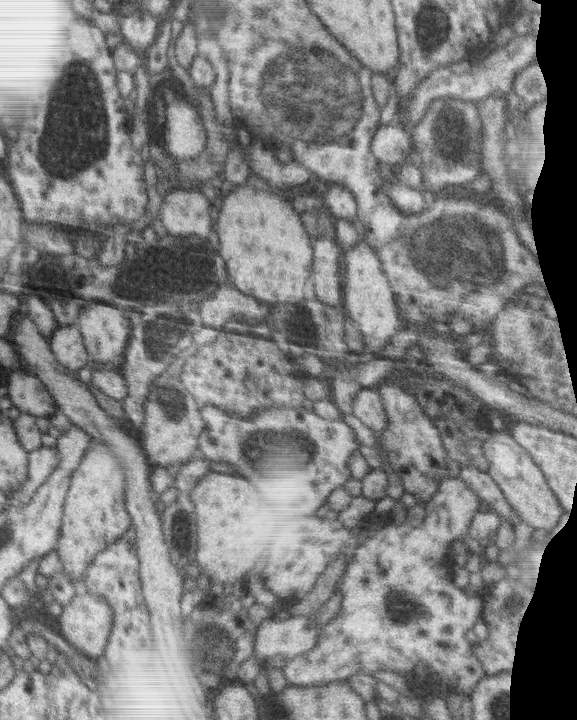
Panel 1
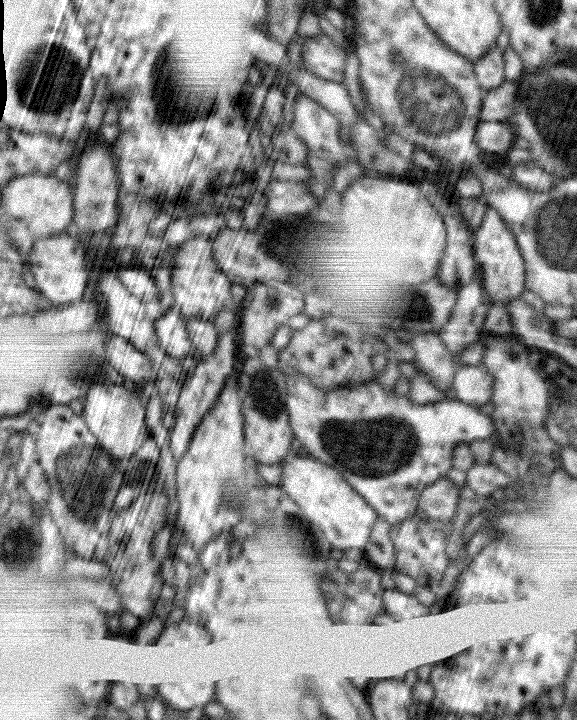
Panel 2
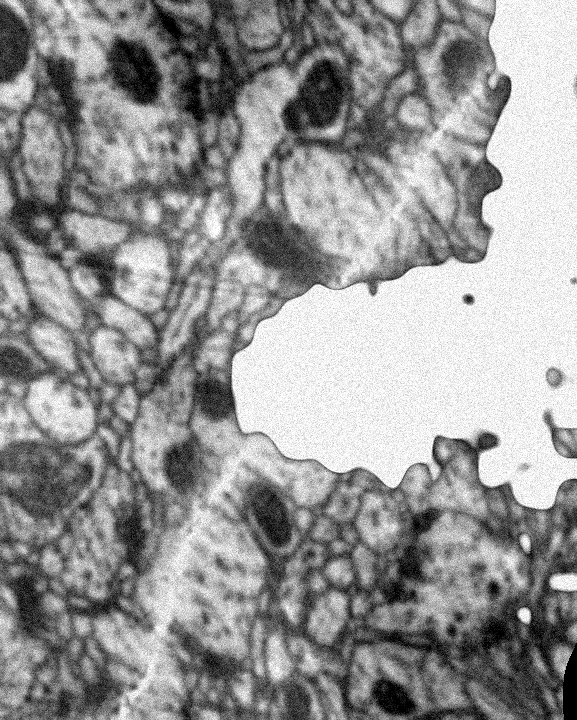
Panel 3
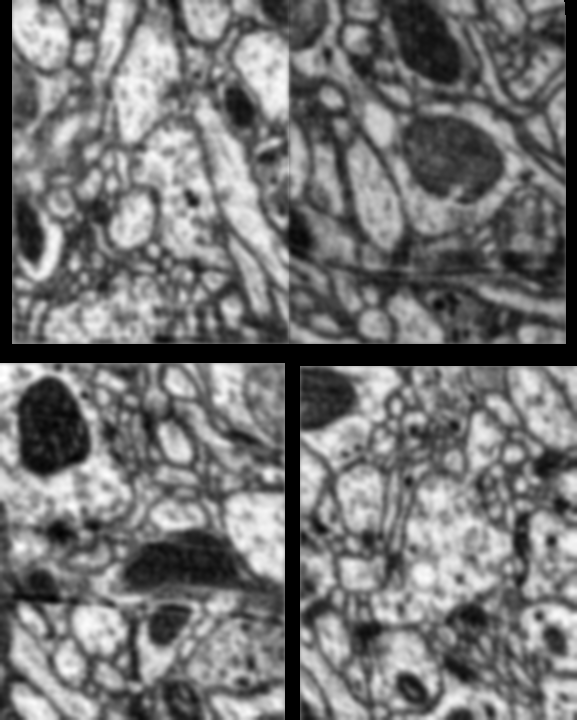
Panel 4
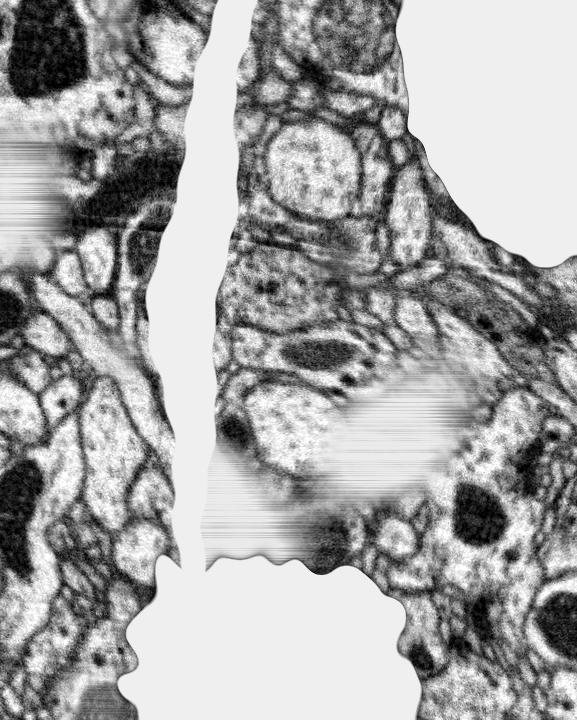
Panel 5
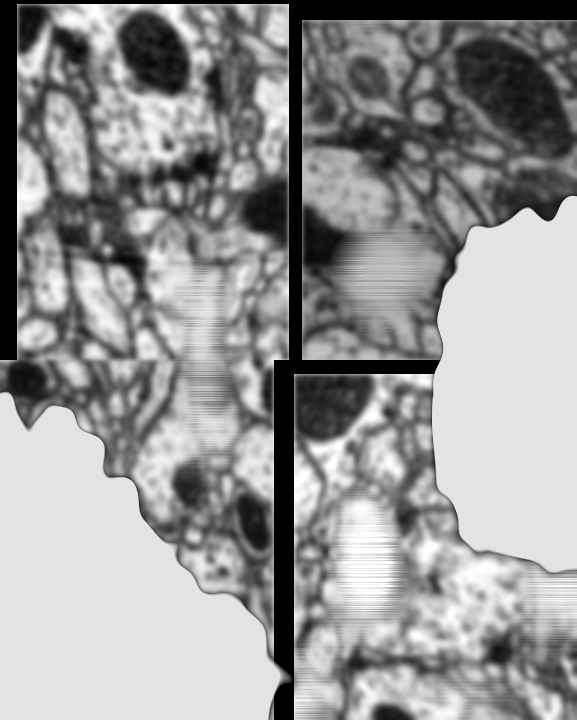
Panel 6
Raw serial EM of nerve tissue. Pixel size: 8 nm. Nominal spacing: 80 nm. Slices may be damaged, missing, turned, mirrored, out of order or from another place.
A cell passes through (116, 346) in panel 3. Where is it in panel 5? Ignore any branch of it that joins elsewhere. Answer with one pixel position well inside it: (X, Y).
(68, 270)

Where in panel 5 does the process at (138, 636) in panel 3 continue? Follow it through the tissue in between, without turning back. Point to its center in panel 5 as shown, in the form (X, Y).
(139, 556)

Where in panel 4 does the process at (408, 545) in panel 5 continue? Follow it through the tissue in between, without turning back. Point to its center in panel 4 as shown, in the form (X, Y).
(358, 574)

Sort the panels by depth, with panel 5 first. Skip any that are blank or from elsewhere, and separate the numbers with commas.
5, 1, 4, 2, 6, 3

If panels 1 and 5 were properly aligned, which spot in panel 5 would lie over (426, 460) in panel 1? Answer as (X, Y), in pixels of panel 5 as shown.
(484, 366)

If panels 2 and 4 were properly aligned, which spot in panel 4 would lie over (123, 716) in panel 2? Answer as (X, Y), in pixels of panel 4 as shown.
(74, 282)

